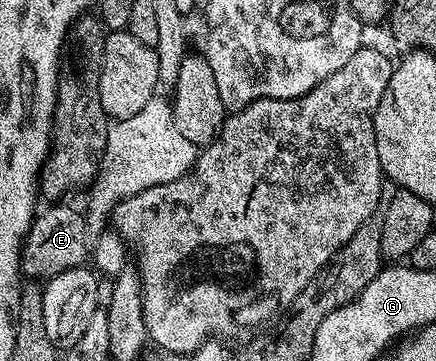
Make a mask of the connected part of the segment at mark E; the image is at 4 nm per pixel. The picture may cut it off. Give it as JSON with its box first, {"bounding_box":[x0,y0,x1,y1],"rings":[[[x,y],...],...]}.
{"bounding_box":[21,204,89,280],"rings":[[[51,204],[48,210],[40,209],[35,215],[26,238],[23,240],[23,248],[21,251],[21,270],[28,279],[46,280],[57,276],[66,270],[78,270],[88,261],[89,258],[89,235],[87,233],[84,215],[74,210],[71,206],[63,206],[67,204]]]}

